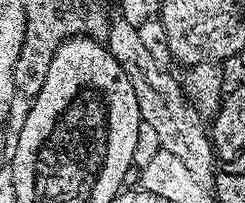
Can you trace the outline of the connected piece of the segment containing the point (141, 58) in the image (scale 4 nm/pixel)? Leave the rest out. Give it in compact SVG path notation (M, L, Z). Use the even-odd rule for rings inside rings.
M115 16L110 19L105 35L105 48L119 61L133 92L137 96L137 108L140 119L155 133L158 145L173 152L173 156L184 162L196 180L206 187L212 185L217 169L217 155L212 146L204 119L194 106L188 102L178 77L170 74L168 67L161 67L153 60L152 53L144 49L143 41L138 36L138 28L125 24L125 20Z

